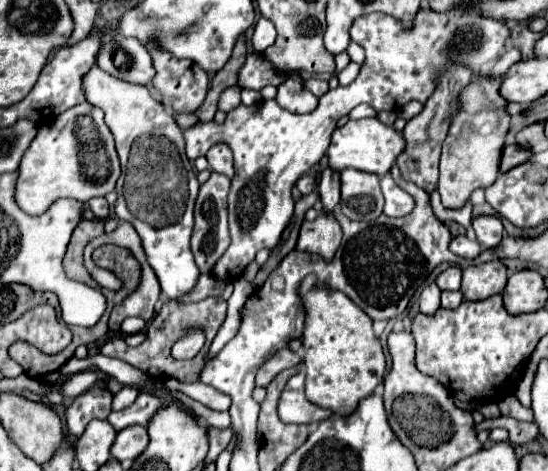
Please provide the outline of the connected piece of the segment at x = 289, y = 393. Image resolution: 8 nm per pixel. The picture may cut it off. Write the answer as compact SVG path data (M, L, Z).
M299 371L297 375L293 375L279 399L279 417L283 423L317 423L317 421L325 421L329 419L333 413L327 409L321 409L317 405L313 405L311 401L307 401L305 397L305 371Z

